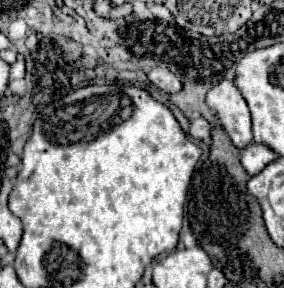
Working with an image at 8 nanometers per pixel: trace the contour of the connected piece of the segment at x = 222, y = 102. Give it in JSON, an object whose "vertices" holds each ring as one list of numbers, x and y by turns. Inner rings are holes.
{"vertices":[[221,80,207,92,207,106,215,110,223,130,231,138,233,146,243,150,253,142,251,132,251,114,247,102,231,80]]}

